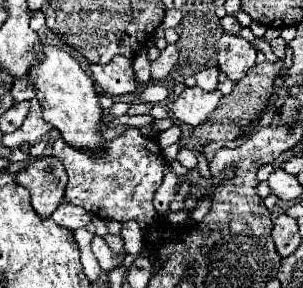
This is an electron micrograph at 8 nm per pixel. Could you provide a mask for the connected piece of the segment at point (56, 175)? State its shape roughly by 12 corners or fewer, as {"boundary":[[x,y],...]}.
{"boundary":[[42,156],[18,172],[32,208],[50,218],[66,188],[66,170]]}

